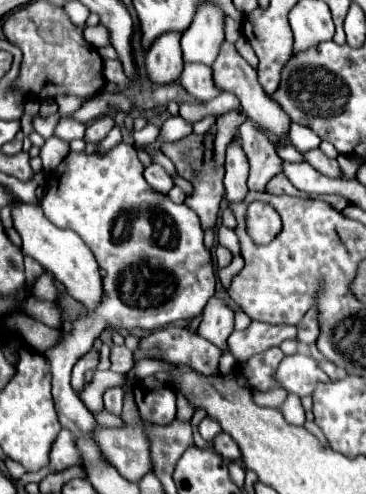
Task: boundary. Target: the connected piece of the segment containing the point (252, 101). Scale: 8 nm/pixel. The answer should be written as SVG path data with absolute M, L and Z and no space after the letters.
M224 41L222 43L222 49L220 49L220 55L218 59L212 63L212 77L214 77L214 83L220 91L228 91L228 93L234 93L238 99L240 99L240 107L248 113L248 117L256 123L260 123L264 129L272 131L274 135L282 135L282 133L288 133L288 127L290 127L290 117L286 117L286 113L280 109L278 103L274 103L270 99L270 95L264 93L262 85L258 83L258 77L256 77L256 71L238 55L238 51L234 49L232 43Z

